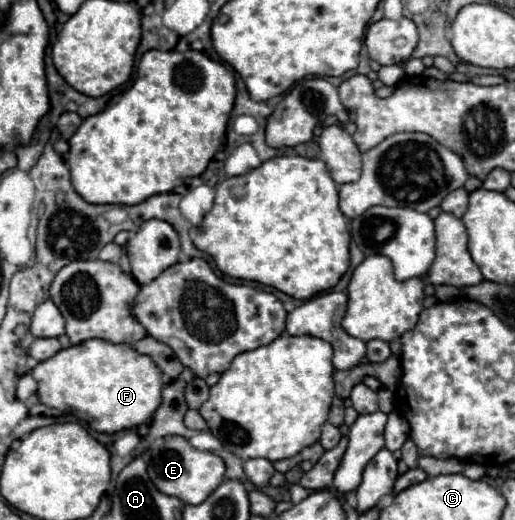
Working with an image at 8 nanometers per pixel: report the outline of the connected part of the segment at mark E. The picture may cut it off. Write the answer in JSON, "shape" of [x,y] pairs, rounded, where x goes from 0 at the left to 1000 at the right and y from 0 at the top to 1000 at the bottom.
{"shape":[[[320,838],[313,850],[317,862],[301,858],[301,877],[289,885],[289,919],[317,950],[336,950],[359,969],[383,969],[437,923],[437,888],[421,873],[379,865],[355,838]]]}

